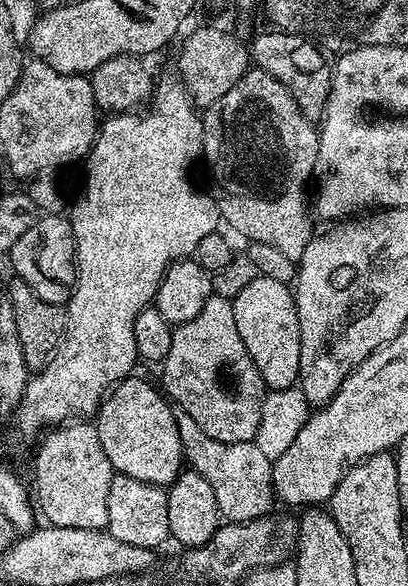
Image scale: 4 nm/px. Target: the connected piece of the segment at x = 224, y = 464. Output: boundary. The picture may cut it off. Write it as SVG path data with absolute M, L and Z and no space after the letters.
M179 410L174 412L174 420L180 433L182 458L193 471L204 477L204 481L208 481L208 485L212 485L219 516L230 521L263 518L271 510L271 501L274 501L272 475L269 471L272 463L262 454L255 440L250 440L245 445L216 441L204 434L196 421L188 417L188 413Z

